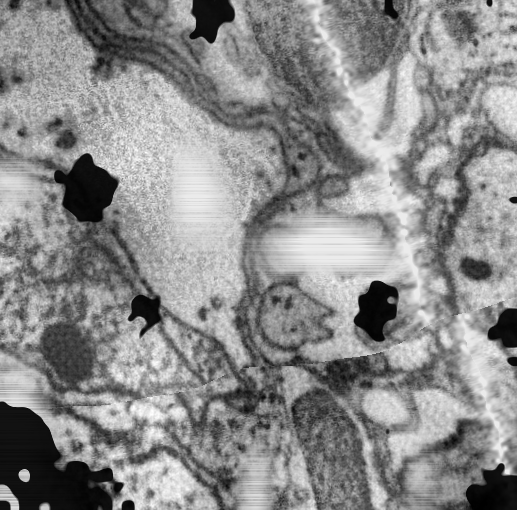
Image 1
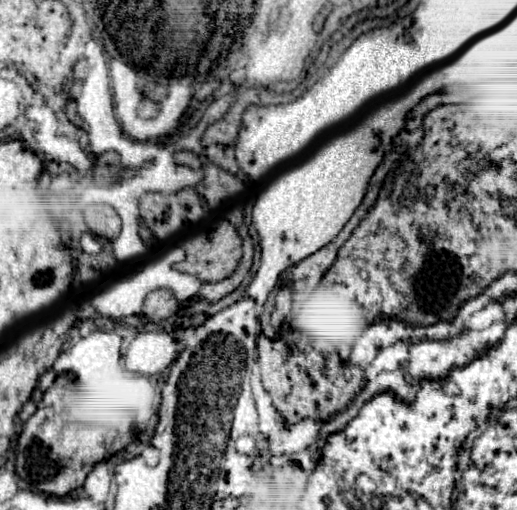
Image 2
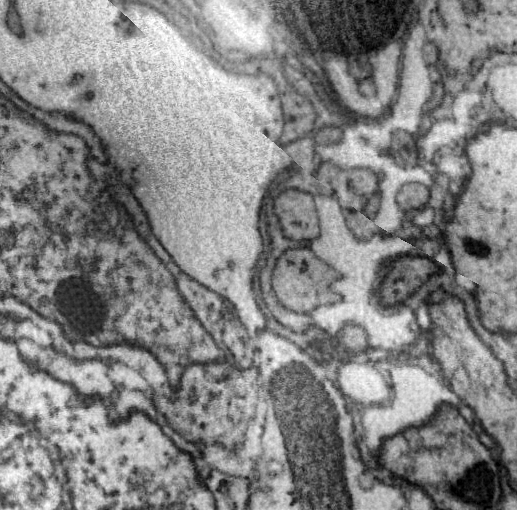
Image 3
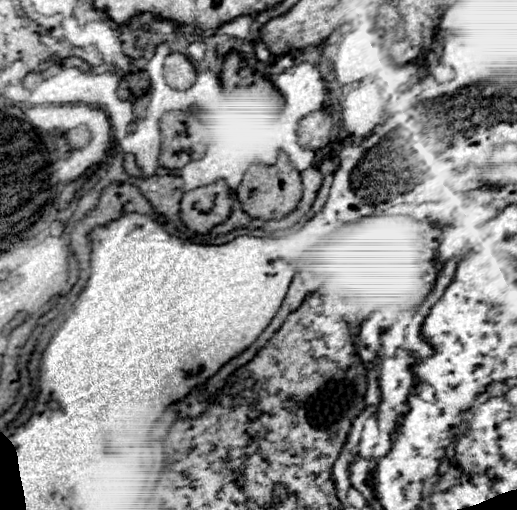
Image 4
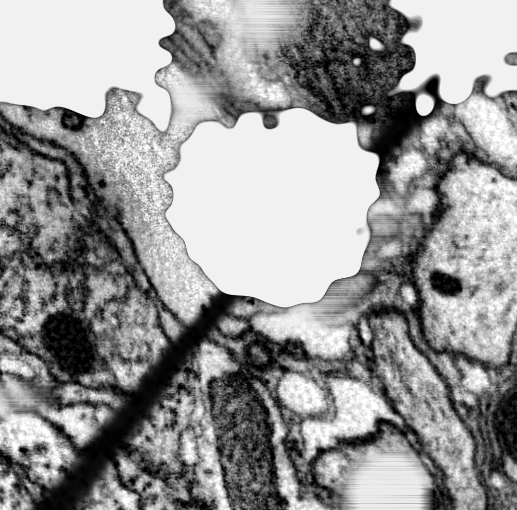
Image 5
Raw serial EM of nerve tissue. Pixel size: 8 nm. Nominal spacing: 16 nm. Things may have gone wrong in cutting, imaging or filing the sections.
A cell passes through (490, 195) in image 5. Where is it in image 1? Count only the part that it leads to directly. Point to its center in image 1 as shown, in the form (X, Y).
(509, 245)

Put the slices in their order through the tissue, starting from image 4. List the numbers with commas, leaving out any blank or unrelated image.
4, 2, 3, 1, 5

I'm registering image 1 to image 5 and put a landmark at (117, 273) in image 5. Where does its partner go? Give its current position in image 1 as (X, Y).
(115, 283)

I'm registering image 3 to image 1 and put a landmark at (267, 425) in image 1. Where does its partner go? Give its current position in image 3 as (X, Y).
(244, 396)

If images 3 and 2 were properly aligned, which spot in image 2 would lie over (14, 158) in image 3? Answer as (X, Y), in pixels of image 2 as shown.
(500, 129)

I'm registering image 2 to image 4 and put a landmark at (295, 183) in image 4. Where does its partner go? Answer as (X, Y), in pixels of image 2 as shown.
(210, 276)

